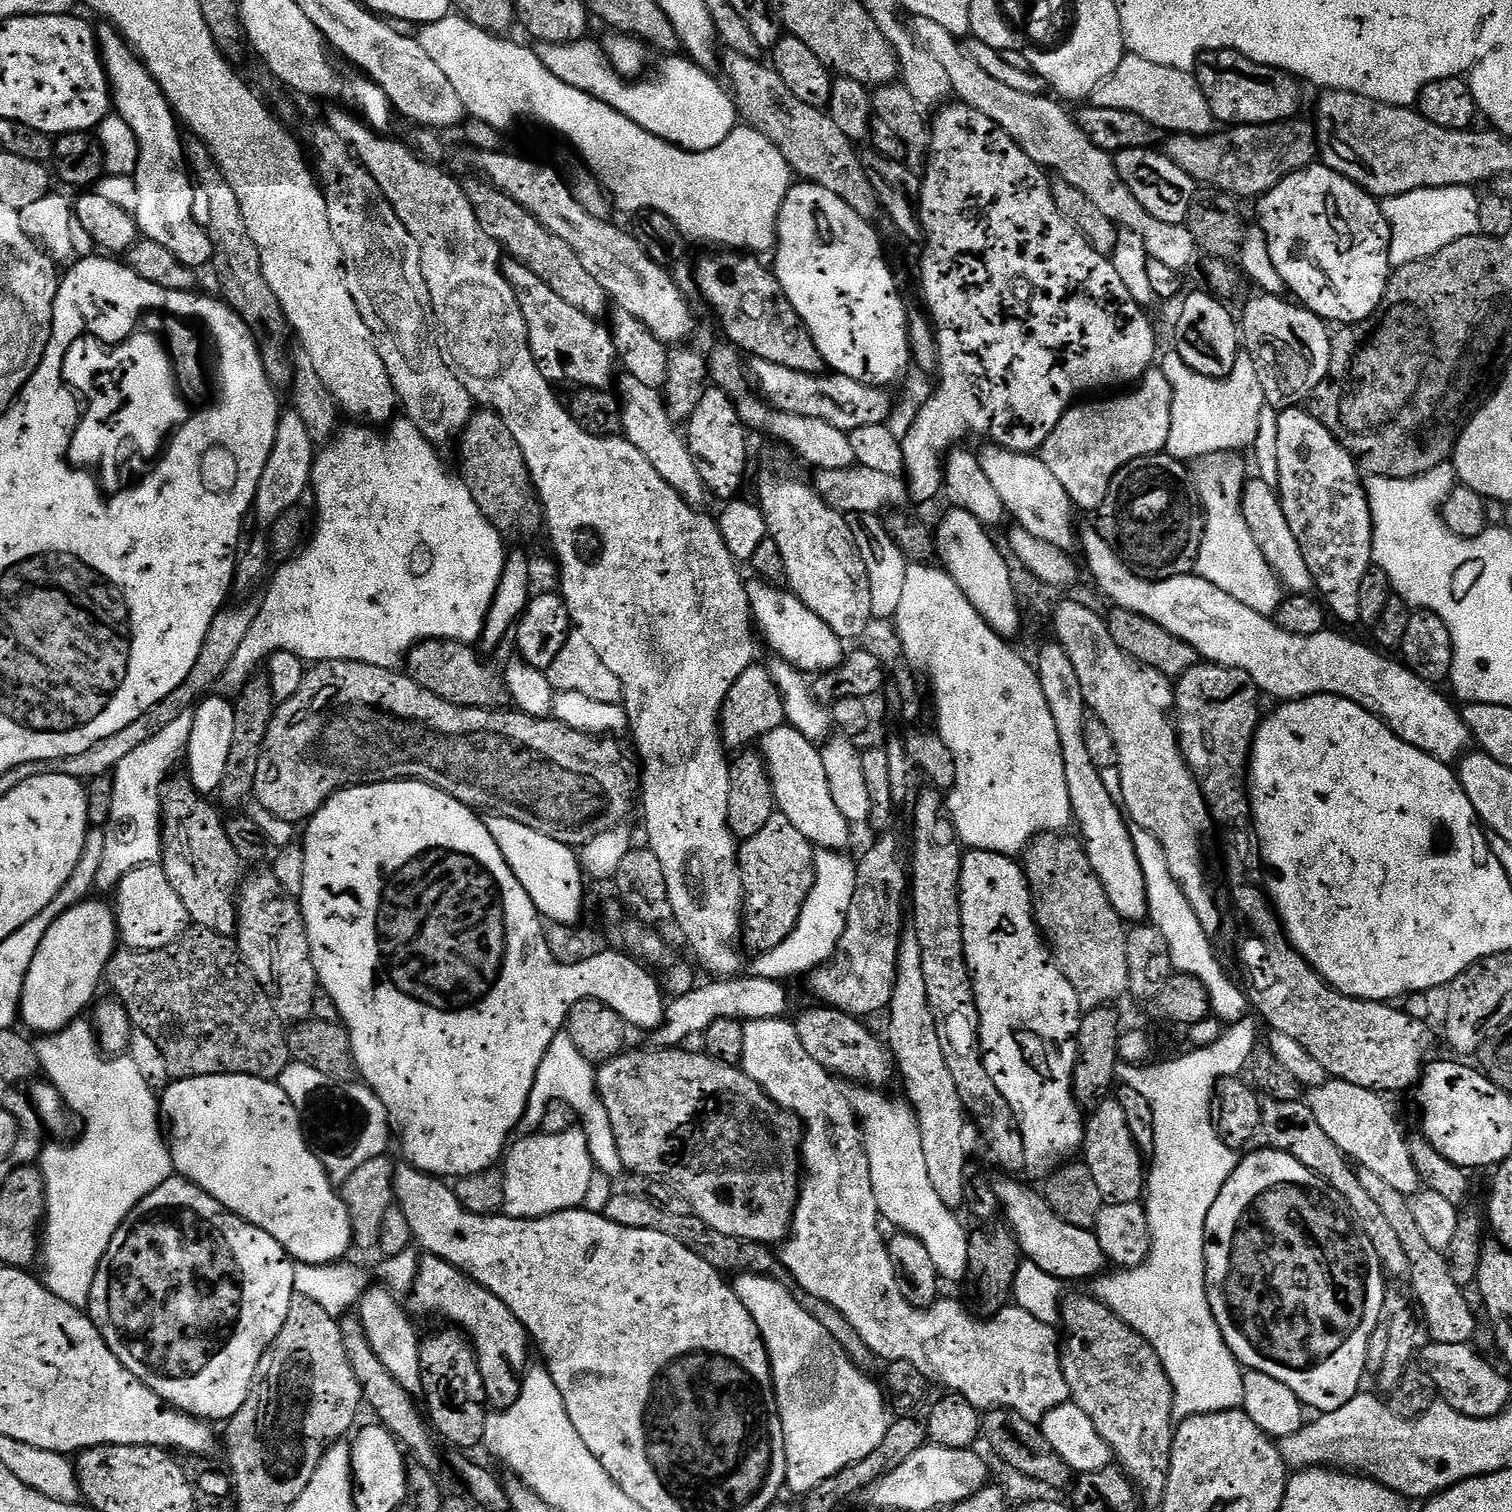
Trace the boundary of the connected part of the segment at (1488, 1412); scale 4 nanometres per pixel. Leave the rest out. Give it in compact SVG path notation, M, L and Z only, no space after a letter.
M1431 1342L1425 1343L1425 1345L1425 1348L1422 1349L1421 1347L1418 1352L1420 1368L1425 1372L1423 1375L1426 1377L1427 1383L1431 1387L1433 1384L1440 1391L1439 1399L1443 1403L1448 1404L1458 1414L1469 1416L1470 1418L1478 1418L1479 1420L1498 1416L1504 1411L1506 1405L1509 1403L1508 1384L1486 1361L1476 1360L1476 1352L1472 1349L1472 1346L1468 1344L1434 1344Z

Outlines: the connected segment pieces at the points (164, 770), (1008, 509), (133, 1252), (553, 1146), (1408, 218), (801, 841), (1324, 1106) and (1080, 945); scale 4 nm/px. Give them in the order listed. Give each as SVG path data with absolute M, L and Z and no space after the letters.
M181 714L166 725L161 732L154 734L152 738L142 742L140 746L134 746L122 762L111 773L112 780L112 825L107 825L107 855L112 858L112 868L116 874L129 872L132 867L142 864L155 864L162 856L162 789L169 779L168 771L176 763L185 759L188 751L188 730L190 720L187 715Z
M984 446L978 461L985 480L993 487L993 492L1002 502L1005 513L1016 519L1015 523L1026 529L1034 538L1042 538L1042 542L1050 542L1062 549L1069 547L1072 540L1073 505L1068 499L1066 490L1058 486L1058 482L1044 464L1032 454L1023 452L1006 452L995 446Z
M173 1178L162 1182L158 1190L146 1194L146 1198L138 1202L135 1210L120 1223L118 1230L112 1235L110 1246L100 1259L92 1289L88 1294L86 1315L120 1365L137 1382L144 1384L158 1399L164 1401L167 1407L175 1408L185 1416L195 1416L196 1419L205 1422L213 1422L212 1420L227 1422L234 1414L238 1414L242 1402L246 1402L246 1394L252 1385L258 1362L265 1350L274 1342L278 1330L282 1330L282 1322L286 1322L286 1314L294 1302L293 1267L293 1261L284 1247L274 1238L270 1238L266 1230L248 1224L242 1217L226 1211L198 1185L191 1184L189 1180L183 1178Z
M572 1126L565 1127L563 1132L539 1135L522 1137L516 1145L513 1143L507 1149L506 1155L503 1157L503 1215L514 1216L518 1220L536 1220L539 1216L549 1216L555 1212L565 1212L567 1208L581 1207L585 1203L584 1199L587 1198L588 1191L592 1188L592 1160L608 1176L616 1176L619 1172L625 1171L618 1154L618 1146L614 1142L614 1132L606 1126L590 1129L588 1136Z
M1471 187L1419 188L1401 196L1390 196L1382 204L1382 220L1392 231L1386 240L1389 265L1401 268L1438 254L1442 246L1450 246L1458 238L1475 236L1480 196Z
M773 814L758 834L739 845L738 860L741 865L748 864L746 903L742 908L743 943L745 940L753 948L753 953L769 952L782 946L796 928L800 911L816 883L814 845L798 834L785 816Z
M1329 1079L1321 1088L1313 1087L1306 1103L1318 1118L1318 1126L1326 1130L1326 1138L1342 1150L1349 1161L1356 1160L1365 1172L1378 1174L1388 1188L1411 1198L1421 1191L1422 1181L1408 1153L1406 1136L1400 1133L1400 1124L1379 1092L1371 1092L1362 1086L1354 1086L1345 1080Z
M1045 834L1035 837L1022 853L1022 869L1032 895L1036 927L1040 929L1041 937L1050 949L1056 969L1064 975L1066 982L1070 982L1074 994L1078 994L1081 1009L1091 1010L1115 1005L1115 1000L1120 995L1125 995L1128 987L1130 940L1124 937L1125 925L1120 915L1110 906L1100 879L1092 872L1081 841L1071 840L1068 834Z

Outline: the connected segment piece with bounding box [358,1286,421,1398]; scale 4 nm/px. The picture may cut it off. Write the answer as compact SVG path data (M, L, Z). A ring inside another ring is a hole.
M369 1287L364 1295L360 1297L358 1305L358 1315L366 1338L382 1366L400 1383L402 1391L409 1396L416 1398L421 1395L420 1390L420 1343L418 1335L412 1329L412 1324L408 1321L409 1313L400 1309L400 1304L391 1291L383 1287Z

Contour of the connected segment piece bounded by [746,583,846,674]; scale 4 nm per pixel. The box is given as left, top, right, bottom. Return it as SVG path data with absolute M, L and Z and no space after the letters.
M751 583L747 585L746 591L748 593L748 606L752 609L753 621L758 625L762 636L762 631L764 631L769 646L776 651L773 653L779 659L785 660L794 668L799 668L805 674L830 672L844 659L846 648L840 637L836 636L796 596L793 596L791 591L779 592L778 589L767 588L764 584Z

